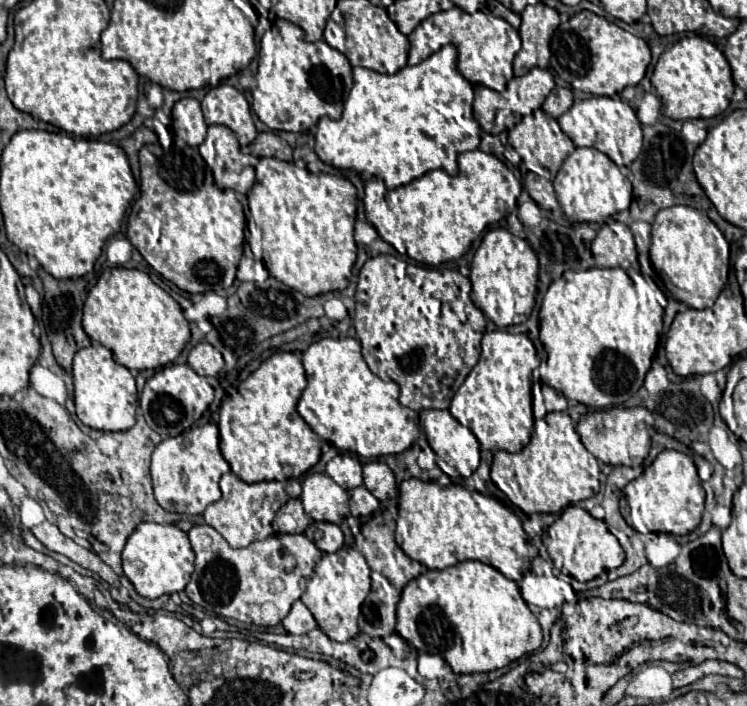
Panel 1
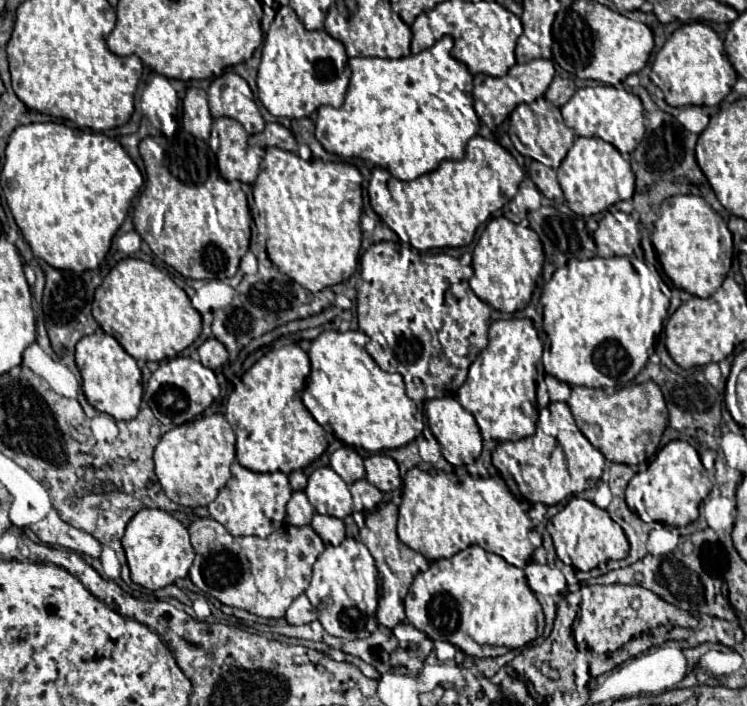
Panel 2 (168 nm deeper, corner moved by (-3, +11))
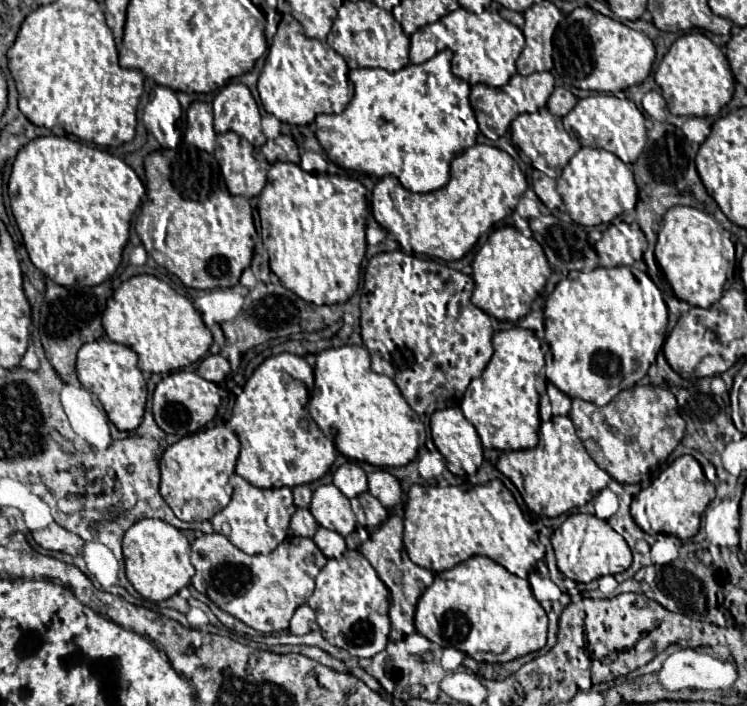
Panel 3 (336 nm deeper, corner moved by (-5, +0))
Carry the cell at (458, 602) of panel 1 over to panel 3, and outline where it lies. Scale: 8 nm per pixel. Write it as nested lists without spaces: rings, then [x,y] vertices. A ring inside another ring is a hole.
[[[471,557],[447,571],[435,575],[431,587],[419,597],[415,611],[417,633],[437,643],[439,647],[453,647],[473,657],[477,663],[507,663],[521,655],[539,651],[547,641],[547,613],[535,599],[527,579],[511,575],[505,567],[487,557]]]

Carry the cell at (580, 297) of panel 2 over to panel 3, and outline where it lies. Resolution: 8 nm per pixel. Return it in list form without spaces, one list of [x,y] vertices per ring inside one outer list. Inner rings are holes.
[[[595,267],[589,273],[573,271],[557,283],[555,291],[545,303],[545,341],[553,353],[553,371],[549,381],[565,395],[591,401],[595,405],[607,405],[619,391],[633,387],[647,375],[647,369],[655,363],[655,357],[667,337],[667,305],[645,303],[641,285],[629,267]]]

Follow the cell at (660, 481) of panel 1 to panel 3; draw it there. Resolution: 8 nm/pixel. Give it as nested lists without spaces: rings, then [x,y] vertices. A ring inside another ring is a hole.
[[[681,455],[667,465],[667,469],[641,493],[630,505],[630,512],[641,529],[650,535],[675,535],[689,539],[699,531],[699,521],[705,507],[715,499],[715,487],[707,481],[701,465],[691,455]]]

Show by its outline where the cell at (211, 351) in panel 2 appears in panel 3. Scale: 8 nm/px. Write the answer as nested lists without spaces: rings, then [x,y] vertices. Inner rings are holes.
[[[209,355],[205,357],[201,363],[199,363],[199,375],[207,381],[213,381],[213,383],[221,383],[224,381],[231,372],[229,361],[221,355]]]

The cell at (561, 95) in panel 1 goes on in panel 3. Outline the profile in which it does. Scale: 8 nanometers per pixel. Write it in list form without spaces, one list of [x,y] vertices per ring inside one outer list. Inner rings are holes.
[[[557,87],[557,89],[553,91],[553,95],[549,97],[549,101],[547,101],[547,109],[549,109],[553,115],[563,117],[563,115],[567,115],[567,113],[575,107],[575,103],[577,103],[577,97],[575,97],[573,93],[569,93],[569,91],[563,89],[563,87]]]

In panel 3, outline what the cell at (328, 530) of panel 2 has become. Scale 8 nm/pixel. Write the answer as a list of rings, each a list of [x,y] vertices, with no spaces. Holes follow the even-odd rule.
[[[319,527],[317,529],[317,533],[315,533],[315,537],[313,537],[313,541],[317,543],[317,547],[323,551],[323,555],[325,557],[333,557],[333,559],[339,559],[343,553],[345,553],[345,539],[339,535],[339,533],[335,533],[335,531],[329,531],[329,529],[325,529],[325,527]]]

